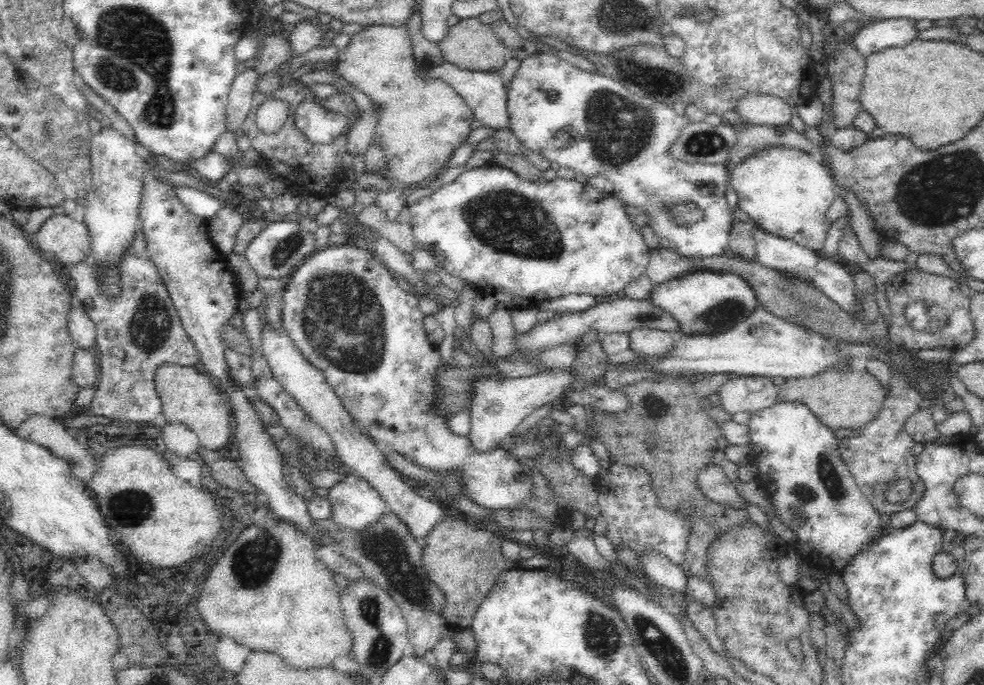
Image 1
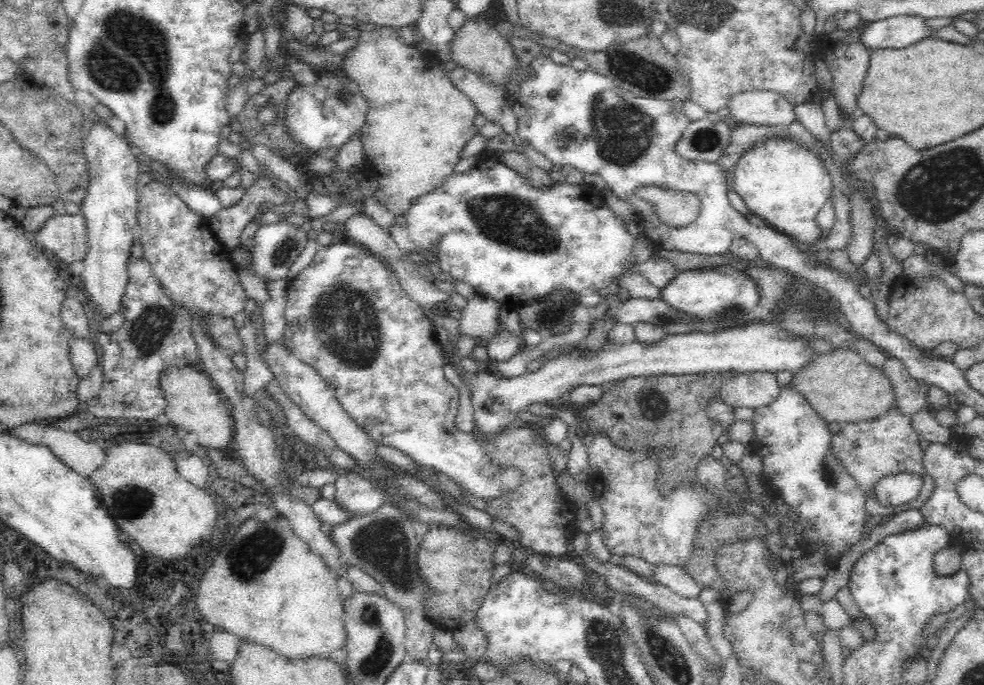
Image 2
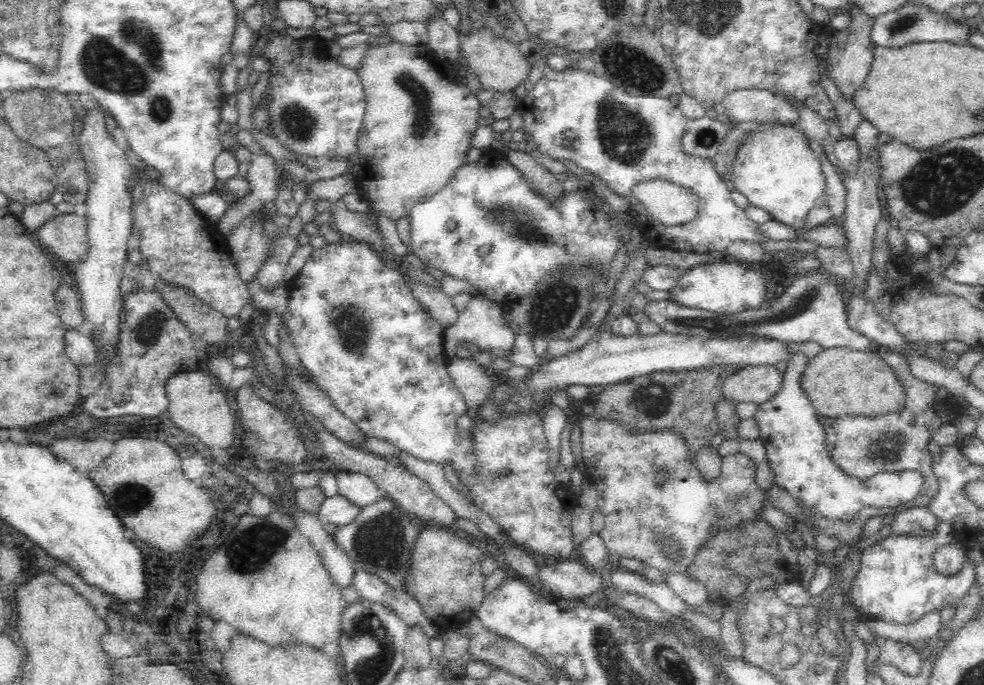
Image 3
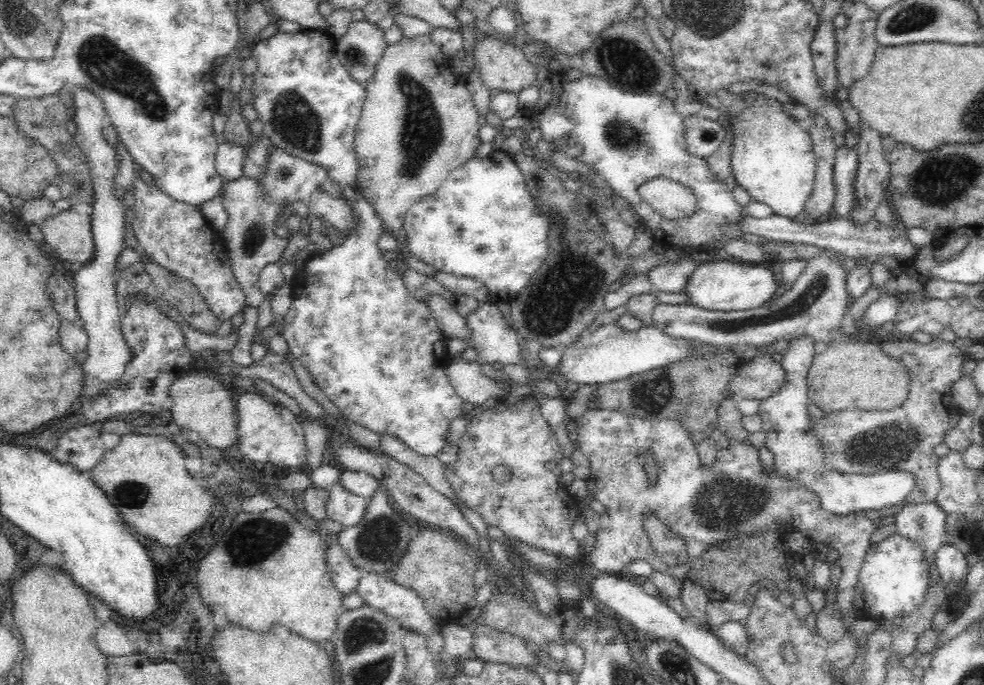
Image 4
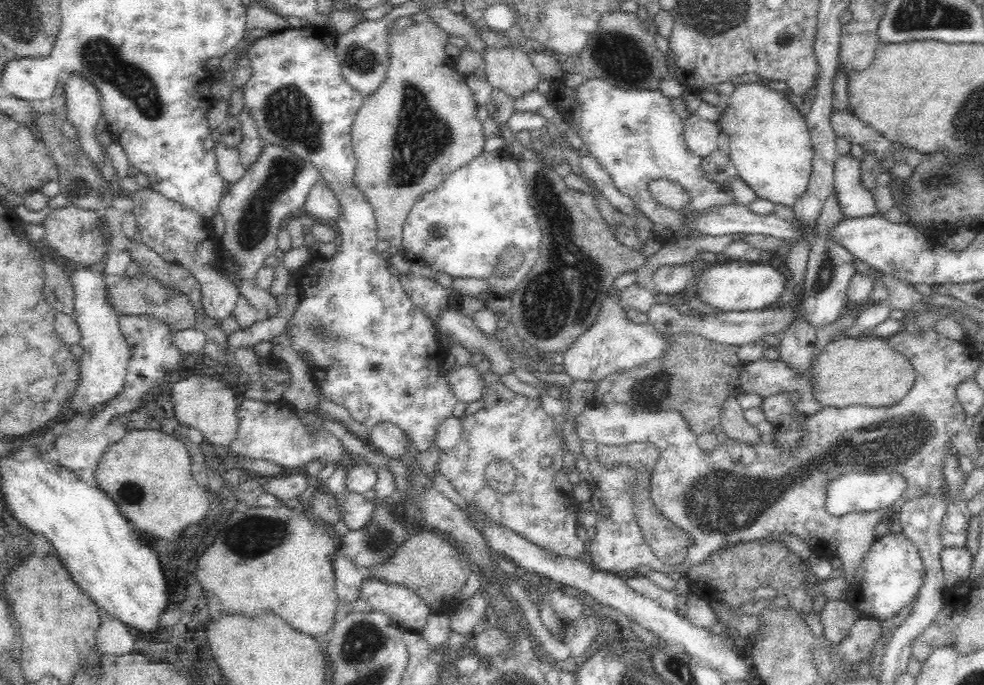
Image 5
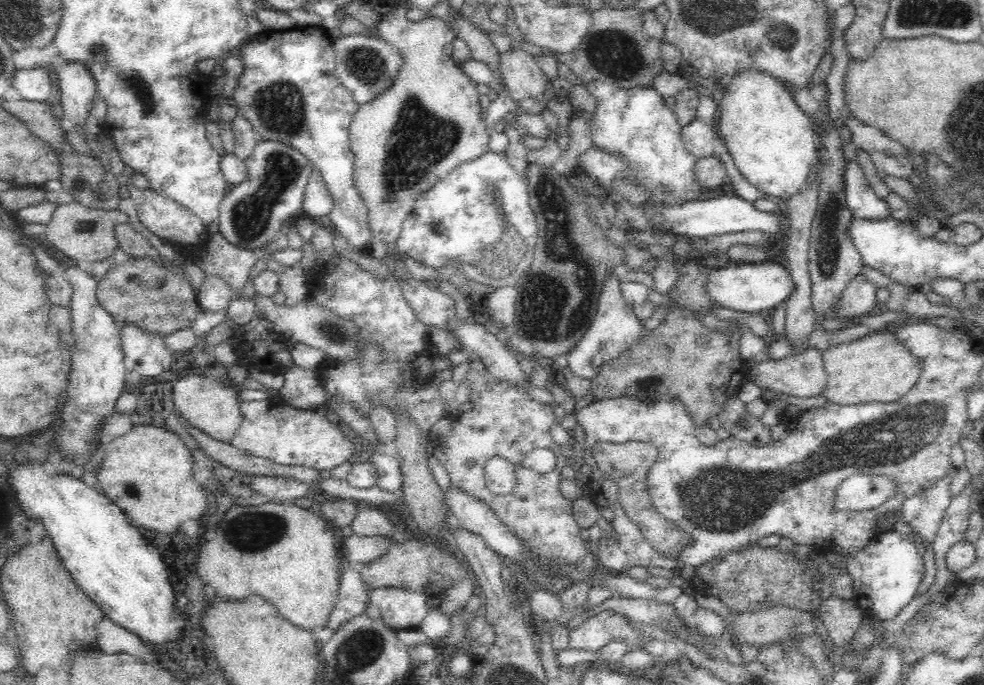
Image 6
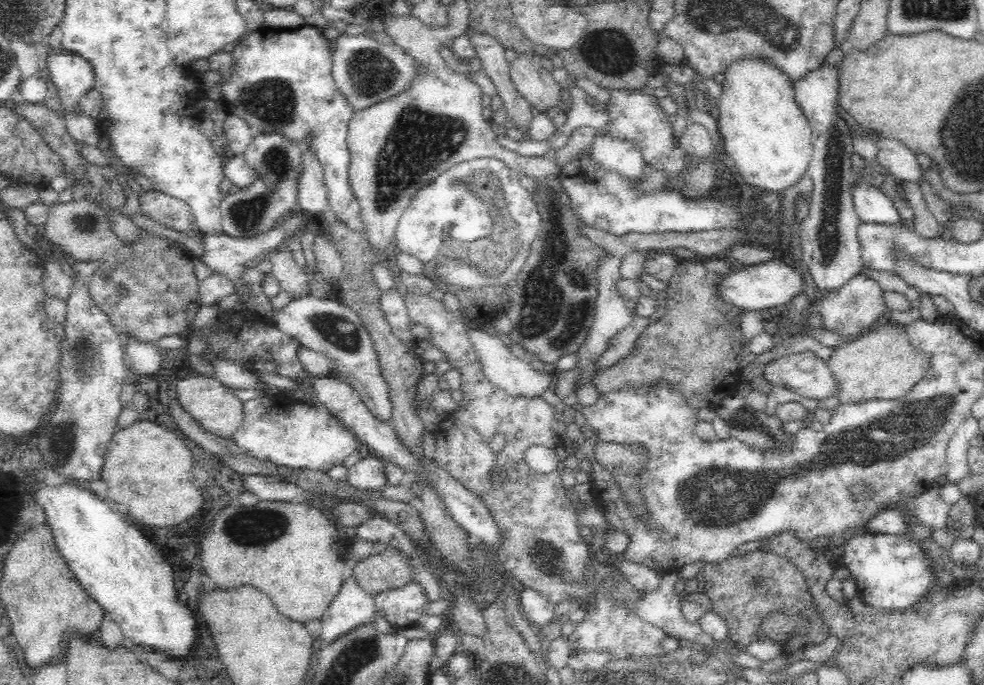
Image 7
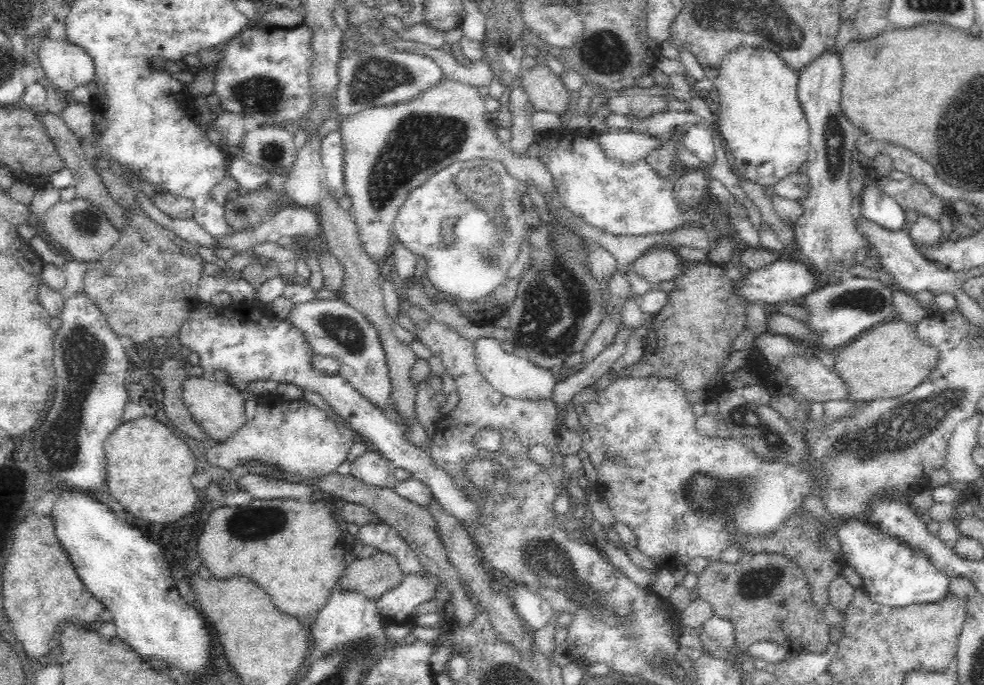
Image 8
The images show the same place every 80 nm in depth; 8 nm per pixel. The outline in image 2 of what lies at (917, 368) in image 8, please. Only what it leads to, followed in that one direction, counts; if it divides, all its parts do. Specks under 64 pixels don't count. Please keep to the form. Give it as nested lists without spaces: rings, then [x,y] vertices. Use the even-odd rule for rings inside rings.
[[[834,349],[817,356],[790,380],[790,387],[804,397],[826,424],[857,423],[875,419],[894,408],[894,391],[882,369],[864,361],[854,350]]]

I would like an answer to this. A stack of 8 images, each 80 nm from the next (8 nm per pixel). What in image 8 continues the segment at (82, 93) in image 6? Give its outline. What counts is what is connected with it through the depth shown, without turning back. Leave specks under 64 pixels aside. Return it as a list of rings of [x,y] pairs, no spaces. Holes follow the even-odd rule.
[[[46,36],[43,39],[38,50],[40,62],[48,81],[68,103],[73,100],[72,94],[79,87],[92,87],[95,78],[92,57],[66,40],[54,42]]]

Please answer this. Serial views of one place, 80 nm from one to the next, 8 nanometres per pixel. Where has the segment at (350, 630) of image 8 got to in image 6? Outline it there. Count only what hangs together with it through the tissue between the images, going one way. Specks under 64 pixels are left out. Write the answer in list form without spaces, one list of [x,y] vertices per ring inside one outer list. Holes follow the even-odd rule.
[[[342,566],[341,576],[338,578],[337,599],[327,620],[328,628],[340,629],[352,616],[365,614],[364,608],[369,603],[366,588],[358,568]]]

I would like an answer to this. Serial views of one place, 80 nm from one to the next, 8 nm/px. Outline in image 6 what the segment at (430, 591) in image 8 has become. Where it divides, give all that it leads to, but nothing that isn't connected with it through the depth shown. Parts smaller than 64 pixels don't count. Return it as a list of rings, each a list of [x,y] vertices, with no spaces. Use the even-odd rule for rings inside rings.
[[[366,588],[368,600],[376,604],[381,618],[394,630],[420,628],[429,611],[427,594],[405,588]]]

